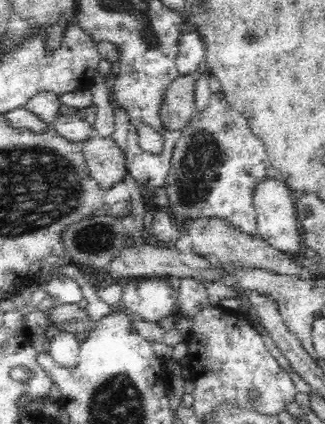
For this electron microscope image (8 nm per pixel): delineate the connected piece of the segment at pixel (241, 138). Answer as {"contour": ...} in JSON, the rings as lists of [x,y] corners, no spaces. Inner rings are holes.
{"contour":[[[212,93],[208,105],[193,114],[190,121],[180,130],[176,140],[169,163],[169,172],[163,185],[169,199],[166,209],[172,216],[173,224],[181,233],[186,231],[188,223],[200,217],[220,217],[230,220],[244,232],[258,234],[252,188],[258,180],[265,177],[284,180],[271,164],[263,141],[252,132],[247,119],[229,105],[223,93]]]}

